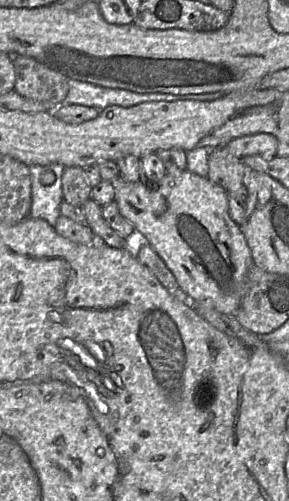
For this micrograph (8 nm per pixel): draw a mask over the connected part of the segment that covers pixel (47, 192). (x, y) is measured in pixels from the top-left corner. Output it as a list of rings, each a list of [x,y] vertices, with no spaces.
[[[61,164],[28,167],[31,175],[32,199],[29,217],[44,219],[54,227],[61,215],[62,175],[66,167]]]

